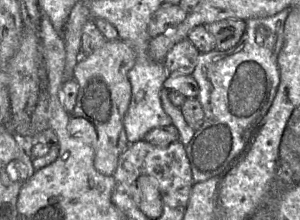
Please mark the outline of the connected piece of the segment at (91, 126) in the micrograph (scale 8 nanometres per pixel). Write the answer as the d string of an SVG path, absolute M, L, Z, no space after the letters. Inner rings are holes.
M120 38L107 40L101 48L79 59L71 77L78 82L79 91L75 107L69 113L68 130L93 148L94 167L106 176L114 174L120 154L129 145L123 118L131 100L128 72L135 65L136 57L135 49Z

